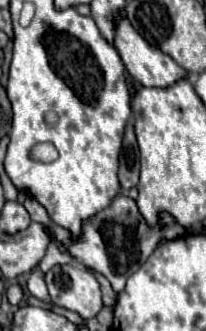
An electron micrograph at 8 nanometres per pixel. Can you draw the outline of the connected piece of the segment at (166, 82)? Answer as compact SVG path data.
M117 19L115 49L119 51L127 73L137 79L143 87L167 89L181 79L189 79L189 73L183 71L169 55L151 47L127 19Z

